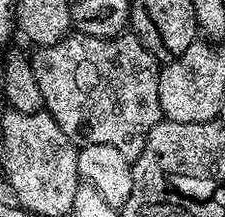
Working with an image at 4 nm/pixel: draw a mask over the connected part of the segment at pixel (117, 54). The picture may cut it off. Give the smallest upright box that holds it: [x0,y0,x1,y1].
[31,34,162,161]

